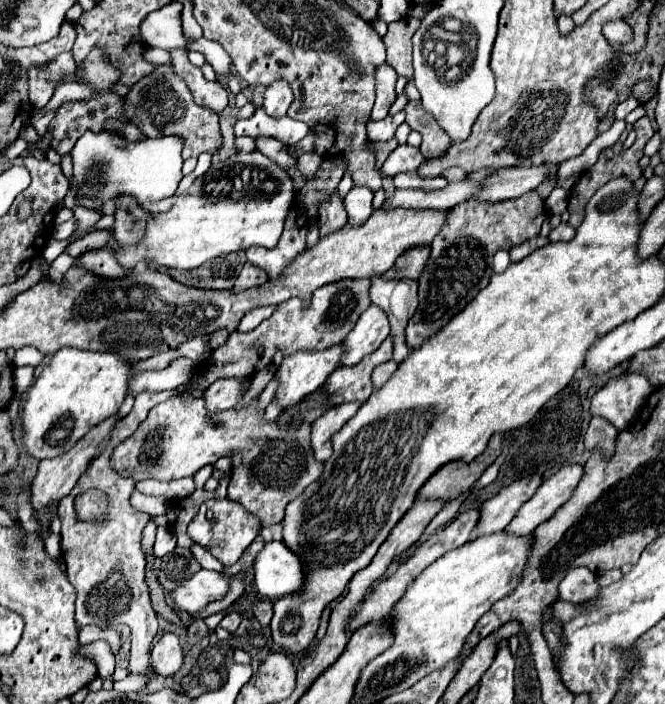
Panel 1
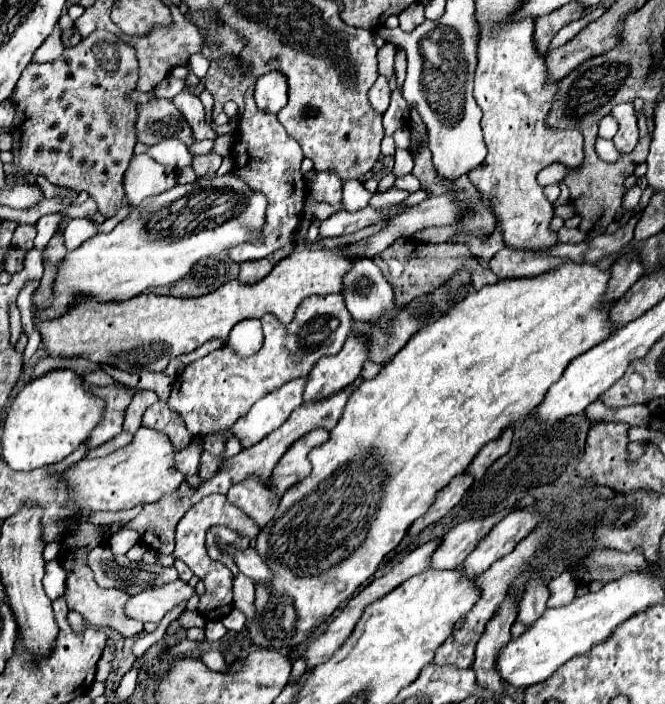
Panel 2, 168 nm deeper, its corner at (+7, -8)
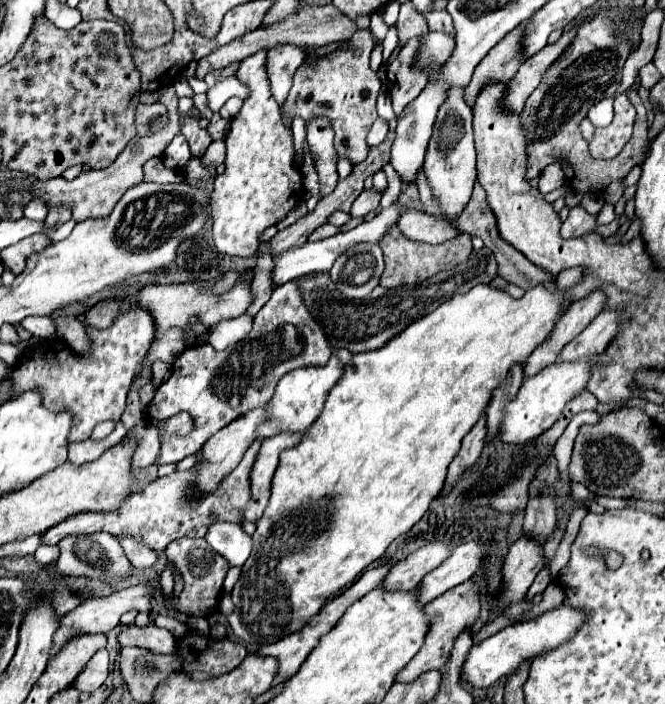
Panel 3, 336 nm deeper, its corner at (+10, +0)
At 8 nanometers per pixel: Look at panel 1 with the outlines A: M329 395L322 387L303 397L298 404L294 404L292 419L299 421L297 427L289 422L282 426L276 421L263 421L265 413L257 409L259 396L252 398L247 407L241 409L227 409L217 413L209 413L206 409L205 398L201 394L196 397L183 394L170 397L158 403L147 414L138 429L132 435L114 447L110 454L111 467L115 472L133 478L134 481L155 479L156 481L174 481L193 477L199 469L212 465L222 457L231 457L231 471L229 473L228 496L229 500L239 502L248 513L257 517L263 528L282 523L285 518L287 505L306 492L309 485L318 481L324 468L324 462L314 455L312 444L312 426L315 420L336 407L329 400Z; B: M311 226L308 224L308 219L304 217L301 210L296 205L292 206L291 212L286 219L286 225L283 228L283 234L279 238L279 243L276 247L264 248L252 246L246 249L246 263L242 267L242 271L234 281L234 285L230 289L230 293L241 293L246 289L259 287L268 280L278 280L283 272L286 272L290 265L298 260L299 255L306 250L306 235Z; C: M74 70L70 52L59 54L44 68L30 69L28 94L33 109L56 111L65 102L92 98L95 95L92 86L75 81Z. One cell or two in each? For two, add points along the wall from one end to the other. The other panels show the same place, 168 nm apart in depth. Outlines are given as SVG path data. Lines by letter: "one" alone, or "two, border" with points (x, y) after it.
A: one
B: two, border (246, 262), (250, 262), (259, 268), (268, 279)
C: two, border (74, 80), (61, 82), (54, 89), (52, 95), (42, 108)

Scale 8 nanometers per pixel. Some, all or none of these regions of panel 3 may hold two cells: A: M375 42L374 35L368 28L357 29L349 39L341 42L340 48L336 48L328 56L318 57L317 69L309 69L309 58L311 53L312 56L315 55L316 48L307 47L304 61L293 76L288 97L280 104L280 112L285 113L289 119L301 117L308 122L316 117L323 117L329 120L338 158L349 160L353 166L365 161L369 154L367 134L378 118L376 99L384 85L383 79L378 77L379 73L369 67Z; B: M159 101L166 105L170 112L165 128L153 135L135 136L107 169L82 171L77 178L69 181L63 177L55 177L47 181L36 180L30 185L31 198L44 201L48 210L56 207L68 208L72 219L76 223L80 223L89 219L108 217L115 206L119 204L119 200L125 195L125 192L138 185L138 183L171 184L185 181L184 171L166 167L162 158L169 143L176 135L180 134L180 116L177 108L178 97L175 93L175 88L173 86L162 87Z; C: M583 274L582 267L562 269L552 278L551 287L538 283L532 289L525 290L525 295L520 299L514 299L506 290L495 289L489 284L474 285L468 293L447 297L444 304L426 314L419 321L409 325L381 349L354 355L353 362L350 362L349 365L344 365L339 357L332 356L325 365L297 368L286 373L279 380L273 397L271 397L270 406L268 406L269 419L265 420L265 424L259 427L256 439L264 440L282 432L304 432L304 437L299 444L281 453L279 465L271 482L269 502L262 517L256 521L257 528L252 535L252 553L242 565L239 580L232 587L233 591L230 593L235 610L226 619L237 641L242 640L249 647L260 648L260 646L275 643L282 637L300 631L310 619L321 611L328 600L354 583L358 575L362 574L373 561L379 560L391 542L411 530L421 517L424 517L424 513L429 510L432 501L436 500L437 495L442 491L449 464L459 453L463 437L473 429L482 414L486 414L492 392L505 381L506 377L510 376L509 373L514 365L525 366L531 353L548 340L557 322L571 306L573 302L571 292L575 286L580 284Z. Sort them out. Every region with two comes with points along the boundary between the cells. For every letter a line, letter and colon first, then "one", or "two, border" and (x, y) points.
A: one
B: two, border (161, 156), (153, 156), (142, 165), (144, 181)
C: two, border (346, 365), (340, 377), (328, 391), (320, 413), (305, 432)

